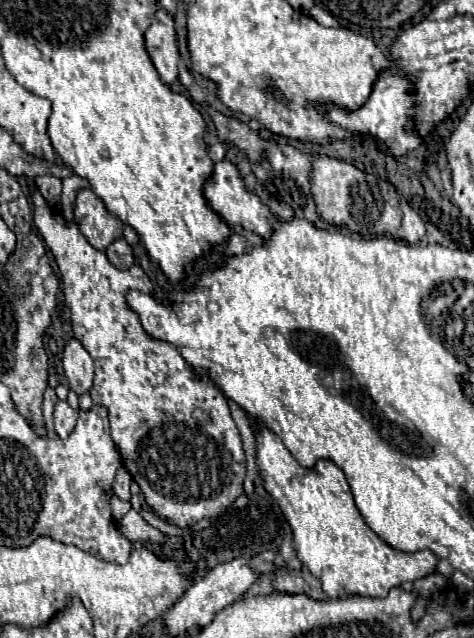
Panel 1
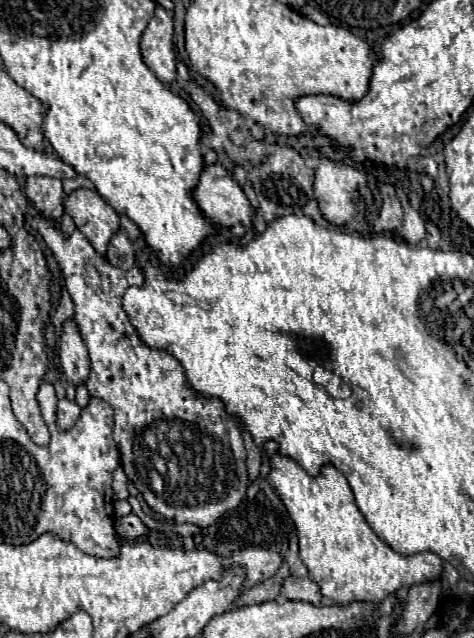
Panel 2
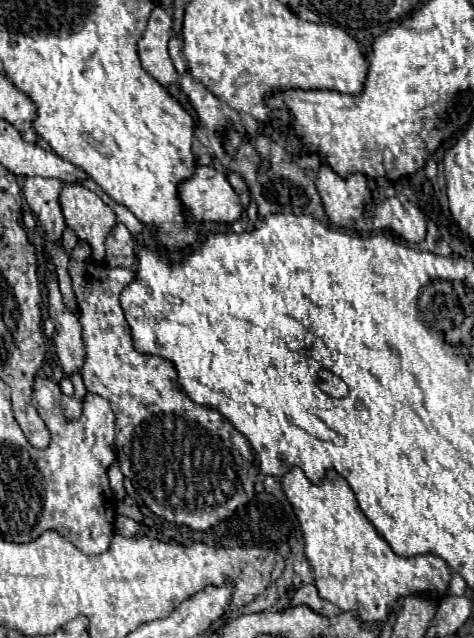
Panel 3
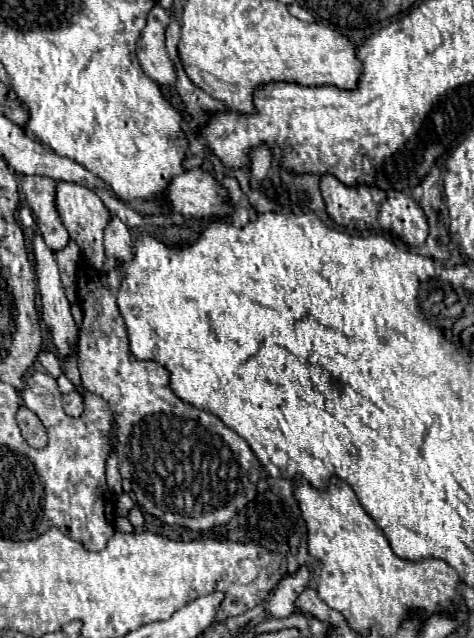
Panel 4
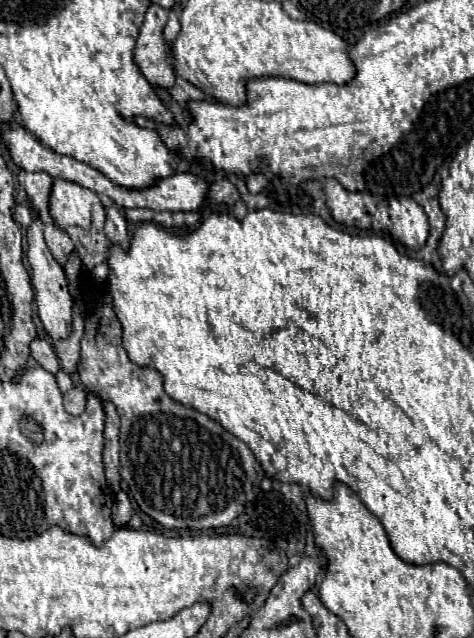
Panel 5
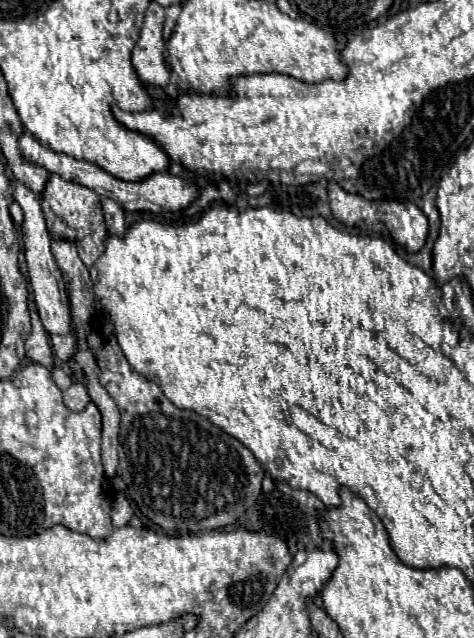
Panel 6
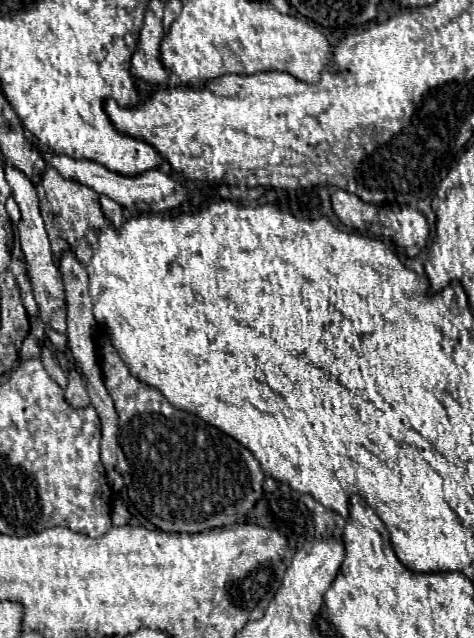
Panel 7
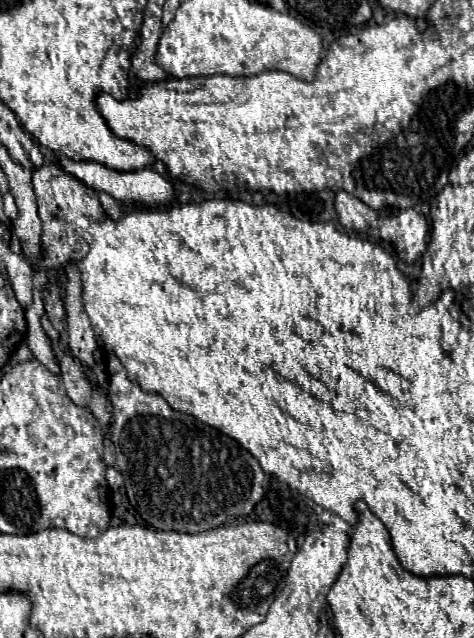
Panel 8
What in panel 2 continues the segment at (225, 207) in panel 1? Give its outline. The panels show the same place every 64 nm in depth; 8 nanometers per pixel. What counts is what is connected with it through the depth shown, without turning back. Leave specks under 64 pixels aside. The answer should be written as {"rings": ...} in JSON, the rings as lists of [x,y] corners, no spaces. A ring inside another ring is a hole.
{"rings":[[[220,164],[206,166],[200,184],[194,190],[194,198],[200,210],[216,224],[232,228],[242,224],[244,228],[254,228],[256,210],[242,192],[242,188],[234,182],[232,172]]]}

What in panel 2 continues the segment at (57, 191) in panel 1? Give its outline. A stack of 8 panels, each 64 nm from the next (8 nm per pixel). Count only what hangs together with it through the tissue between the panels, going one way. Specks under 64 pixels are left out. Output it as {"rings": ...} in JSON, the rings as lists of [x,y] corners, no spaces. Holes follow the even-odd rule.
{"rings":[[[38,176],[38,178],[28,178],[26,180],[26,196],[32,200],[36,210],[50,218],[56,226],[60,226],[64,206],[62,206],[62,182],[58,178],[48,178],[48,176]]]}

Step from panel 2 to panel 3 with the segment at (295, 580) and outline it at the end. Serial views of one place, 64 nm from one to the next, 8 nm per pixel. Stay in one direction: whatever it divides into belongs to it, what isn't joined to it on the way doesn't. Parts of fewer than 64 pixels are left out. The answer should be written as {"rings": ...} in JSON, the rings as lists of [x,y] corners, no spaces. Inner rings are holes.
{"rings":[[[302,584],[302,586],[298,586],[296,592],[294,592],[294,596],[290,598],[290,604],[292,604],[292,606],[306,604],[306,606],[310,606],[312,610],[316,610],[316,612],[320,612],[320,614],[326,614],[326,616],[336,616],[336,614],[340,614],[340,608],[338,608],[336,604],[332,604],[332,602],[320,598],[320,594],[318,594],[318,590],[316,590],[314,584]]]}

